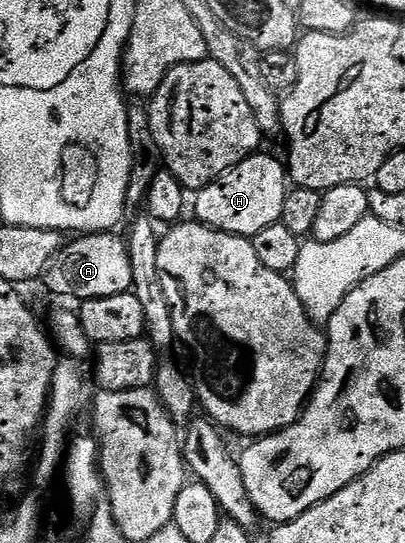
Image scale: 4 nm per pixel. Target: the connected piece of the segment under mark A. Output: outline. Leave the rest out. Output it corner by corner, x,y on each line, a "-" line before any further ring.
112,231
84,233
65,242
50,261
47,271
42,276
45,283
56,295
65,295
68,299
83,301
98,297
127,295
132,290
132,270
128,245

